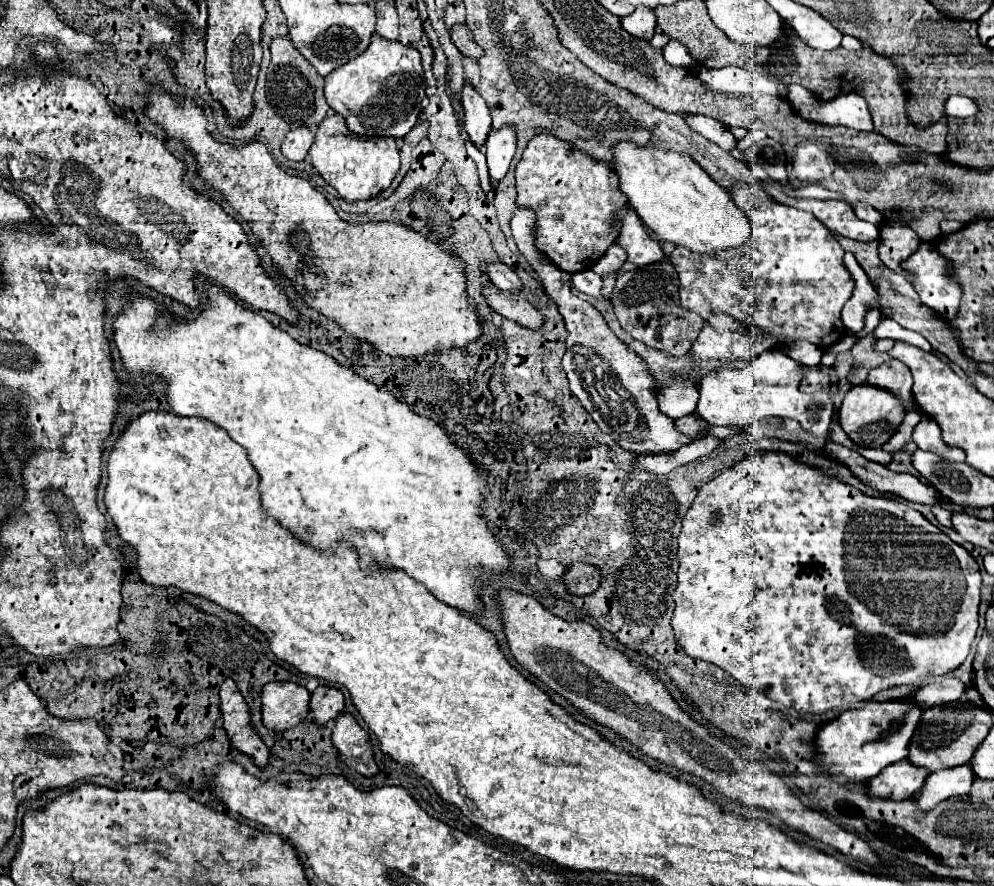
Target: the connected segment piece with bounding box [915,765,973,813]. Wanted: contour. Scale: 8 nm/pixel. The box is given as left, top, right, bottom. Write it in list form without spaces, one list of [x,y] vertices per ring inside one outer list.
[[[959,765],[953,769],[943,769],[943,771],[931,773],[925,779],[925,785],[915,795],[917,807],[923,813],[933,811],[941,801],[969,793],[971,783],[973,783],[973,773],[971,773],[969,765]]]

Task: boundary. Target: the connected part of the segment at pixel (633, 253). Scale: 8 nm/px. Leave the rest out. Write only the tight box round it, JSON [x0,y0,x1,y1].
[617,207,665,267]

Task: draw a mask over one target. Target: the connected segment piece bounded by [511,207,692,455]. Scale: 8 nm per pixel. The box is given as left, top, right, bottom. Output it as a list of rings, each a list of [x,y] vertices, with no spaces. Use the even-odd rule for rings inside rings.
[[[515,207],[515,215],[511,219],[511,231],[517,247],[521,249],[529,265],[535,269],[539,281],[543,281],[545,293],[557,303],[559,313],[563,315],[565,327],[569,331],[563,369],[567,373],[573,395],[579,399],[579,403],[591,415],[597,427],[627,451],[633,451],[639,455],[645,455],[645,453],[671,455],[681,445],[691,443],[692,439],[681,435],[675,429],[675,423],[671,417],[661,415],[655,393],[653,393],[655,379],[649,375],[645,363],[625,343],[621,343],[613,335],[613,331],[607,327],[601,313],[593,305],[589,305],[587,301],[581,301],[571,293],[571,287],[569,287],[571,275],[557,269],[547,257],[539,255],[535,247],[533,221],[535,221],[533,211]],[[627,391],[633,397],[635,409],[631,409],[631,399],[627,399]]]

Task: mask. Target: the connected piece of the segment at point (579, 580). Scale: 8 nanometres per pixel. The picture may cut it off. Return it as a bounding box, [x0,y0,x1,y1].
[563,563,599,595]

